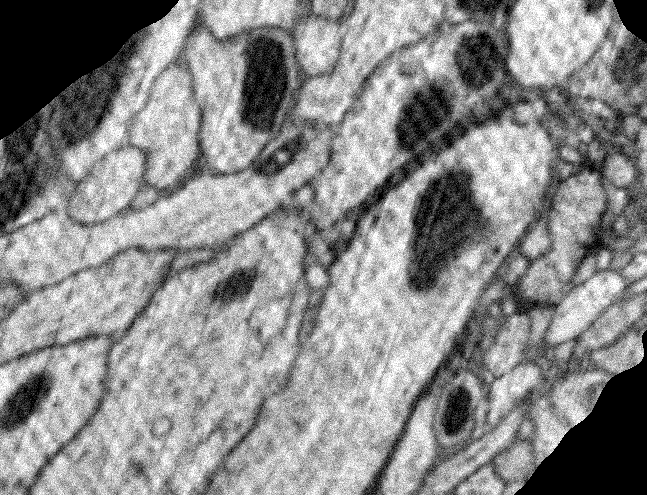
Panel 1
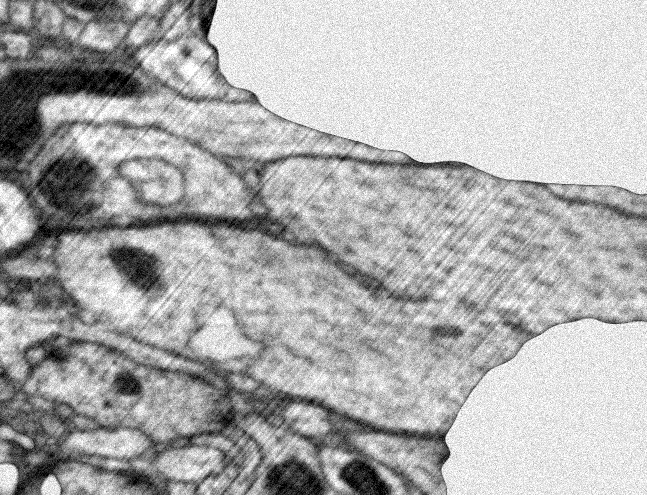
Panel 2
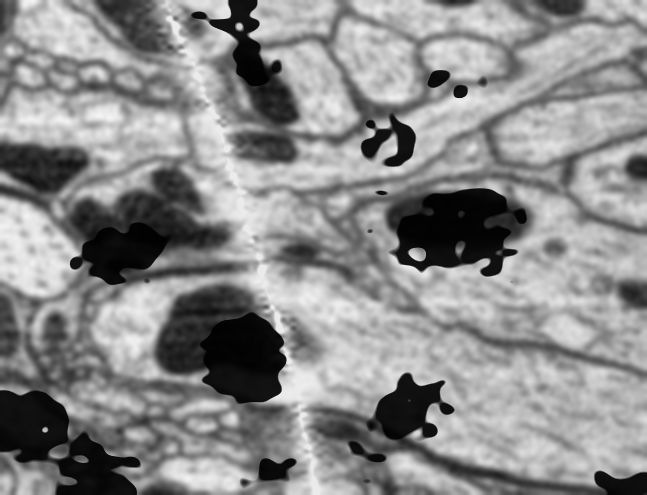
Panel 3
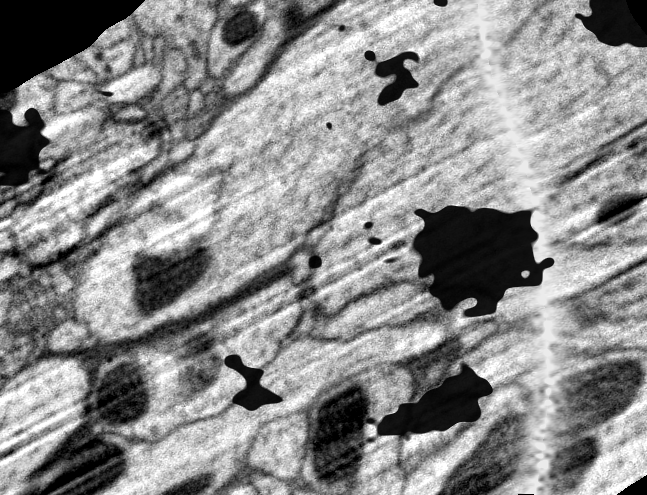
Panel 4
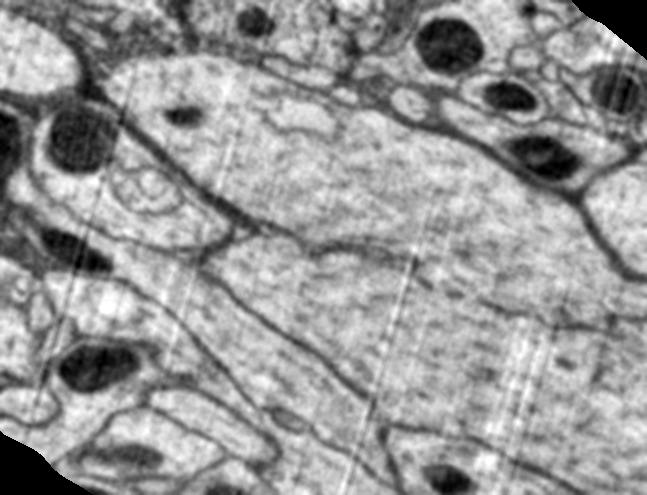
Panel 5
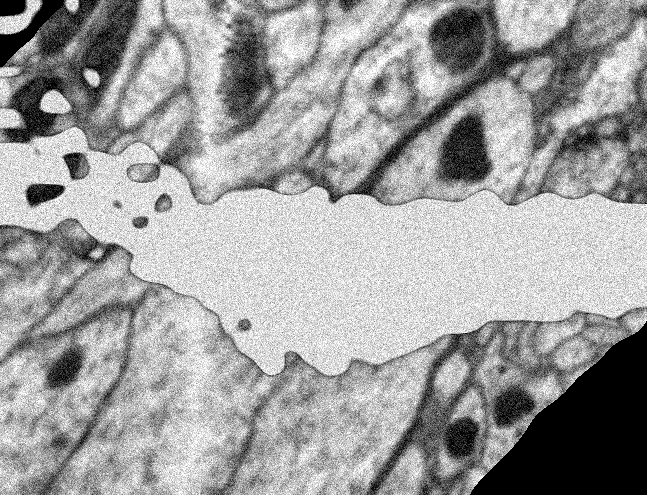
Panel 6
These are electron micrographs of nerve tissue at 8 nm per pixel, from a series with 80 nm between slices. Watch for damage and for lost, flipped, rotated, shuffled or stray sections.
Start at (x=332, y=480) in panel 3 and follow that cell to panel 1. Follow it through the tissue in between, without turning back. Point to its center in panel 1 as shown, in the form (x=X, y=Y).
(x=515, y=385)

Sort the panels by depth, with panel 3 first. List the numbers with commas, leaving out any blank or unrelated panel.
3, 1, 4, 6, 2, 5

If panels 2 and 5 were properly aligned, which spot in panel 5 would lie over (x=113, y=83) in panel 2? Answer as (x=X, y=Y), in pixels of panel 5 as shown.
(x=55, y=242)

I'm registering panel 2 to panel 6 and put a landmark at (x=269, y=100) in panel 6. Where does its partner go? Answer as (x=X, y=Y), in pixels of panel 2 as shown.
(x=249, y=100)

